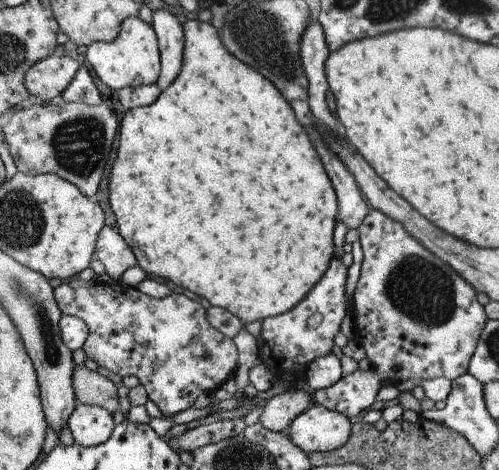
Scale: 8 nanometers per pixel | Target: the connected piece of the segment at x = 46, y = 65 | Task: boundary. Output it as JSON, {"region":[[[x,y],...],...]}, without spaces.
{"region":[[[48,54],[26,70],[23,84],[43,102],[58,100],[79,67],[70,57]]]}

